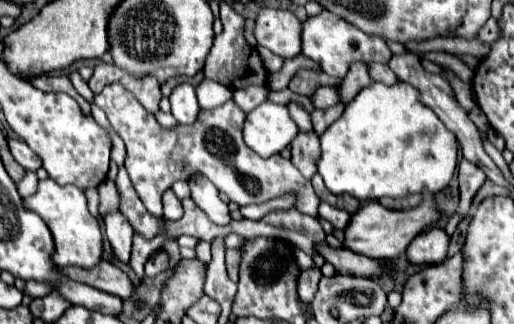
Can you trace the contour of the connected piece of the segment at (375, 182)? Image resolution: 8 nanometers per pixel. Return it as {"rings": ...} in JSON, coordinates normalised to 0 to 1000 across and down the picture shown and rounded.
{"rings":[[[776,250],[772,269],[749,269],[745,256],[726,256],[726,262],[710,269],[710,275],[702,275],[691,293],[691,306],[675,324],[671,349],[644,392],[636,392],[636,404],[625,417],[625,478],[617,491],[621,540],[628,546],[636,583],[648,602],[671,602],[671,596],[679,596],[679,602],[687,602],[695,614],[710,614],[710,620],[714,614],[730,620],[737,608],[792,608],[792,602],[804,602],[804,596],[850,596],[862,577],[870,577],[870,565],[877,559],[877,546],[885,534],[885,515],[889,515],[889,429],[885,429],[885,417],[866,392],[866,380],[835,330],[827,330],[827,324],[815,318],[811,281],[804,269],[796,269],[792,256],[784,256],[784,250]]]}

